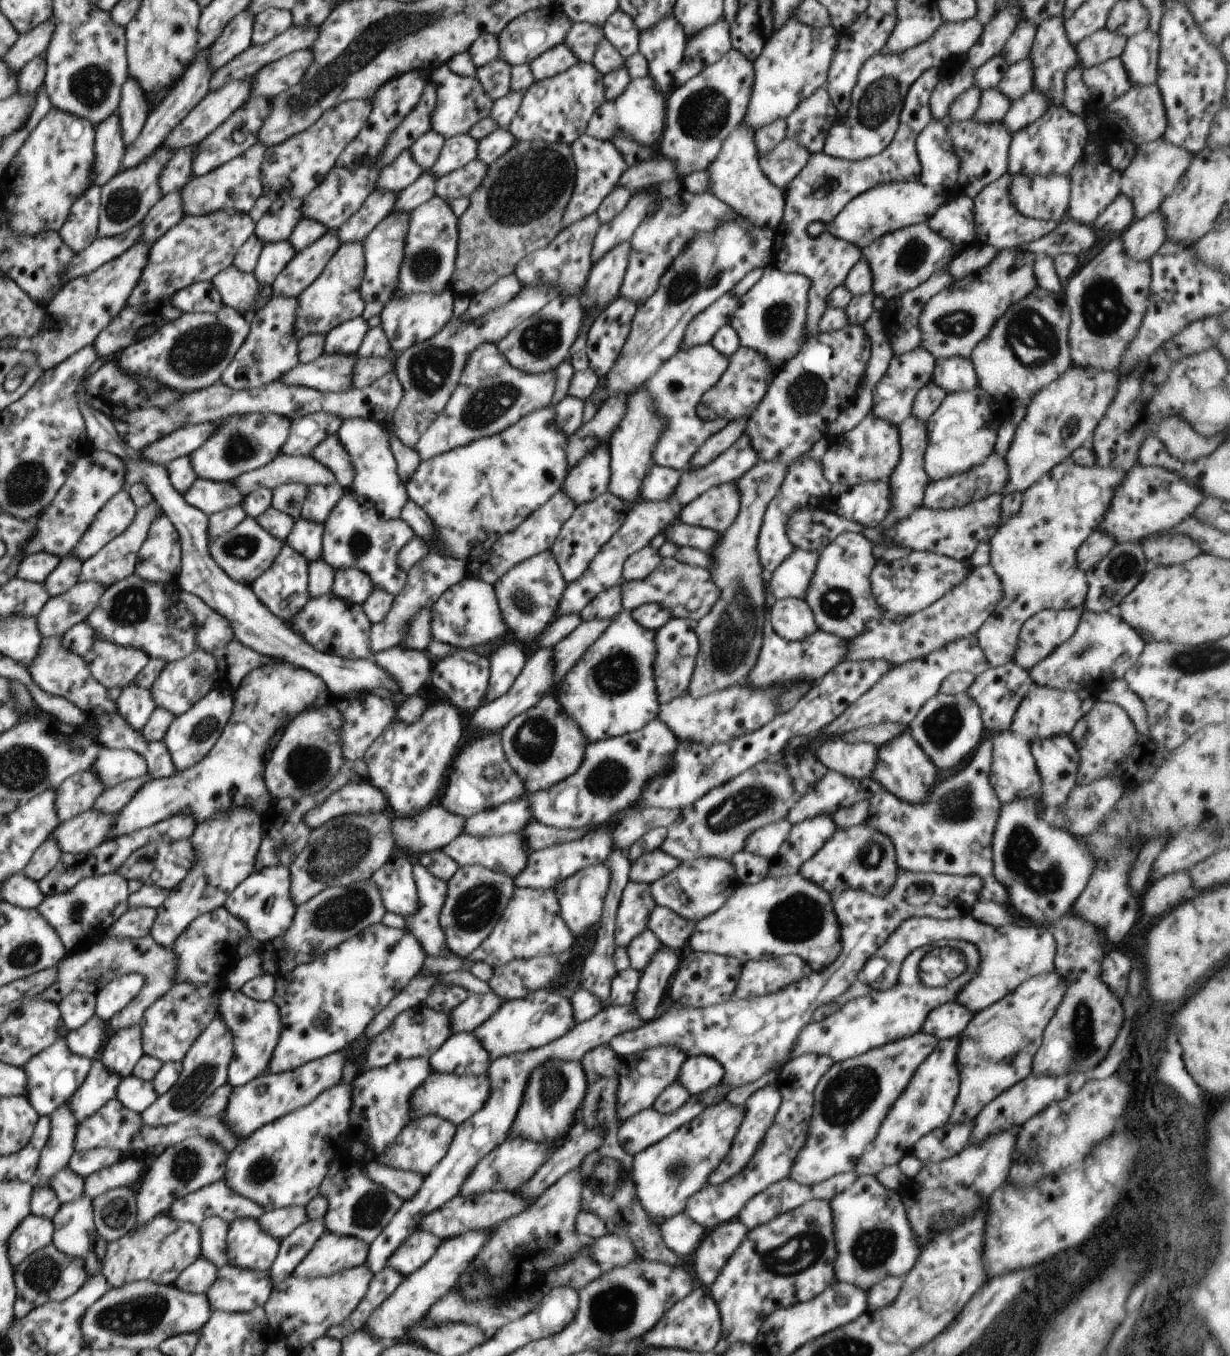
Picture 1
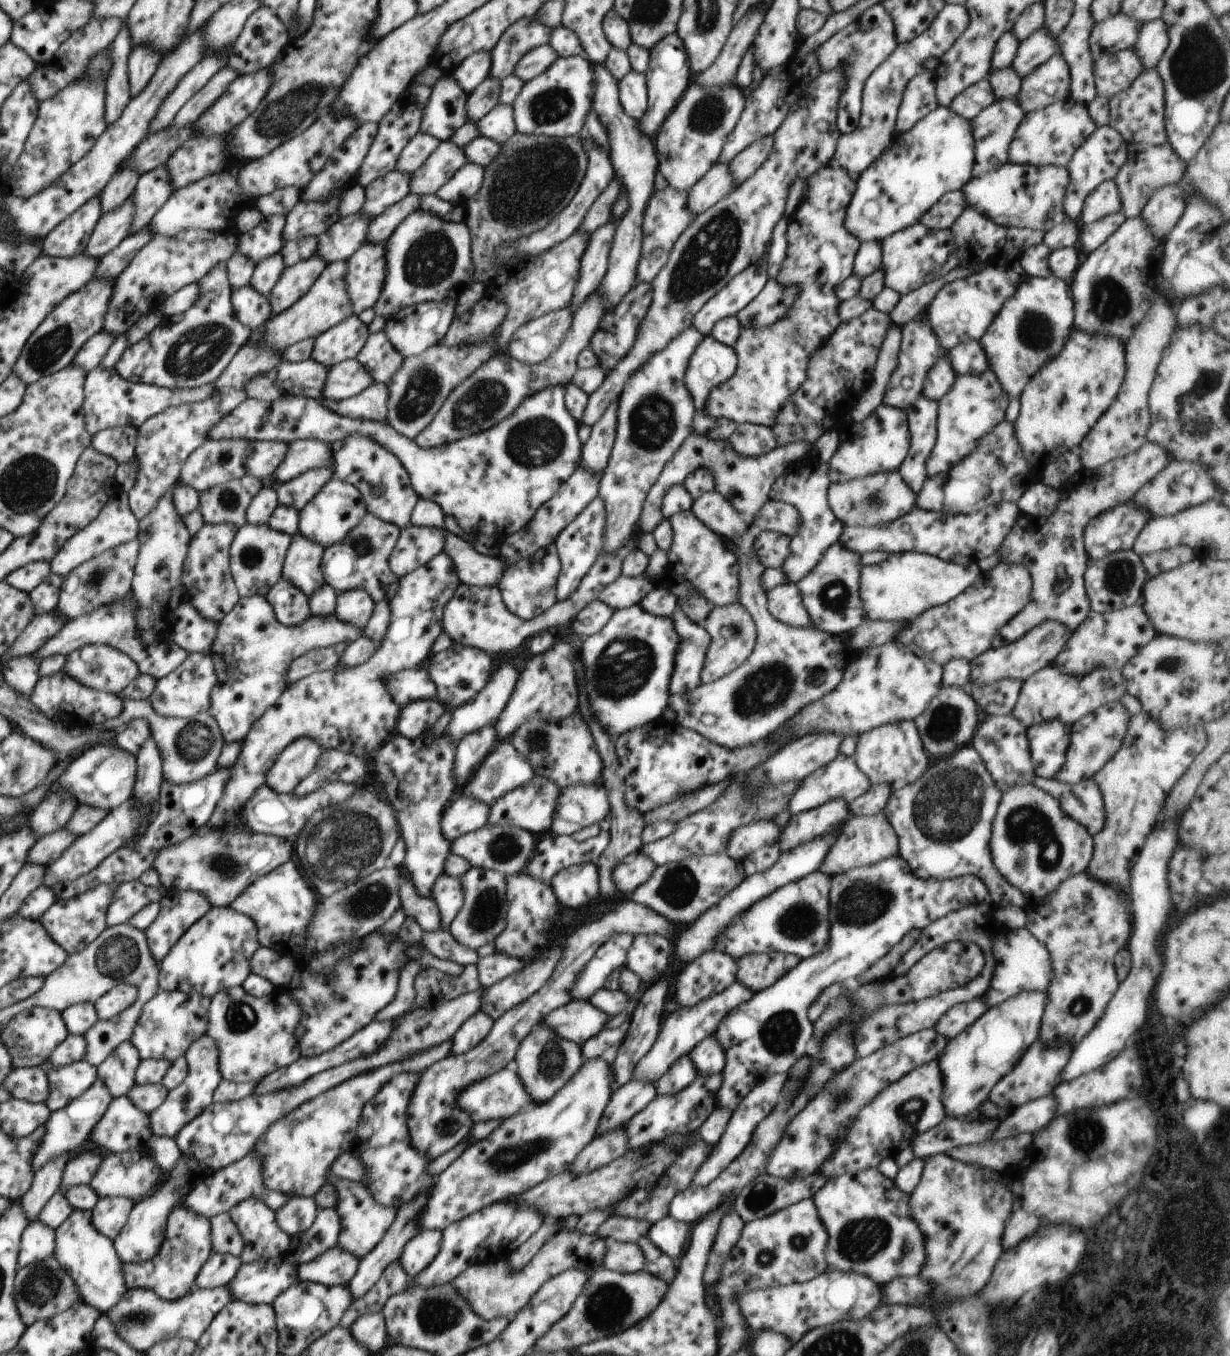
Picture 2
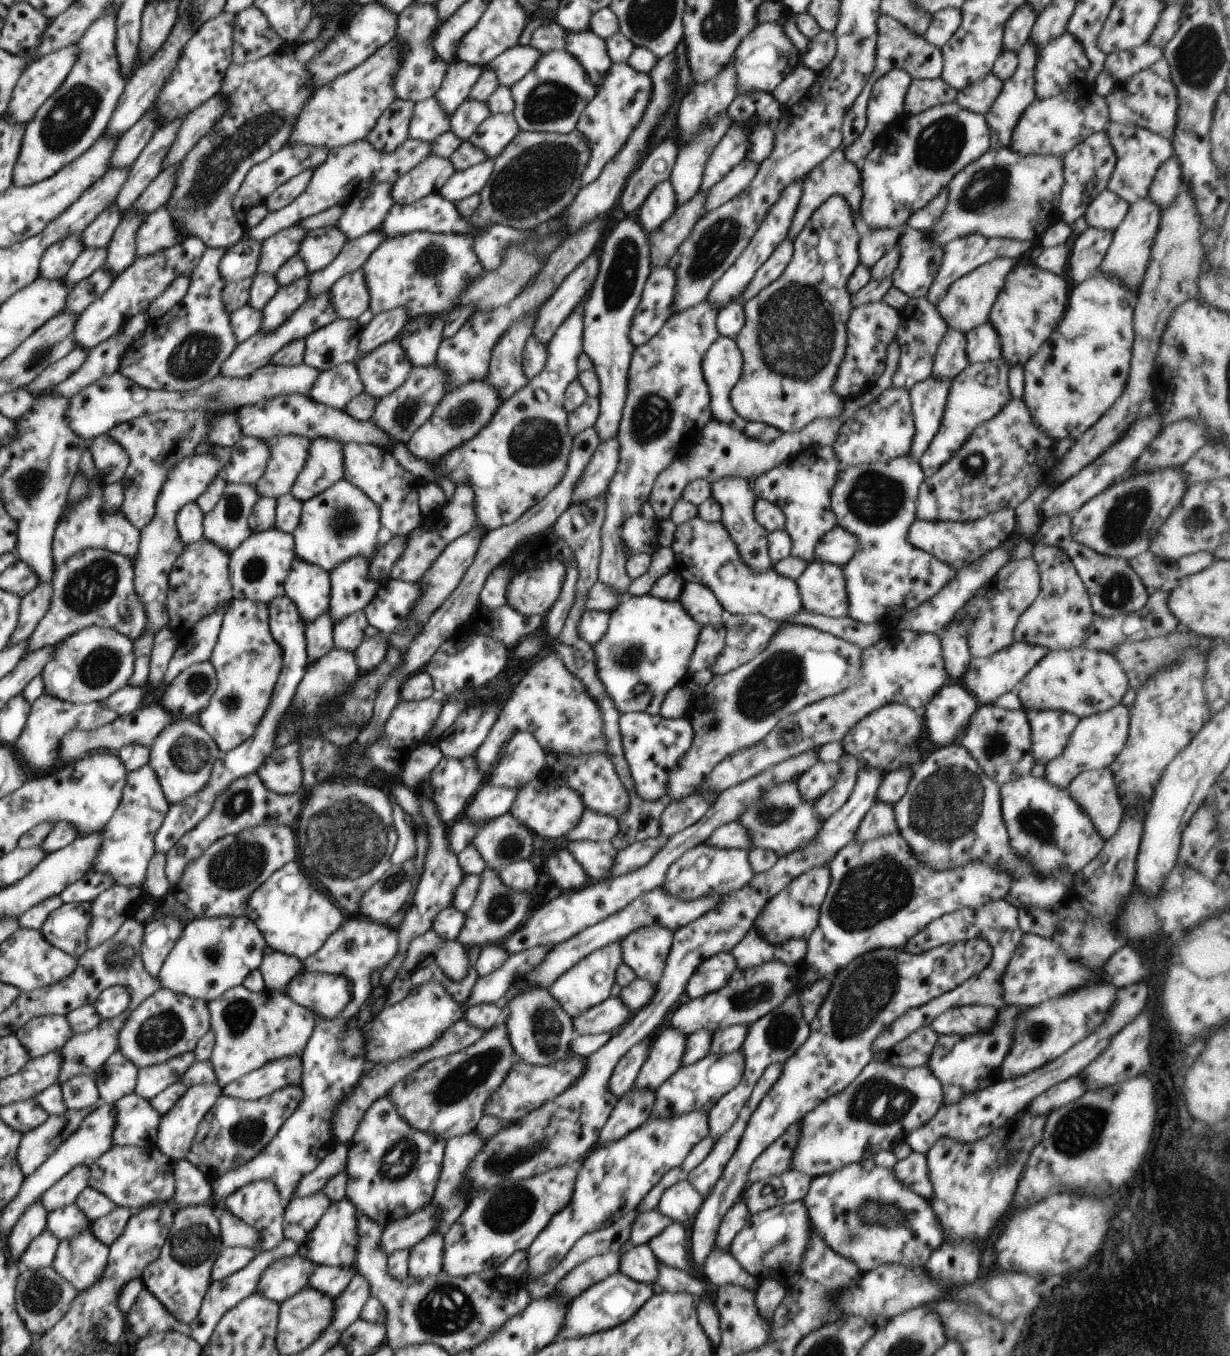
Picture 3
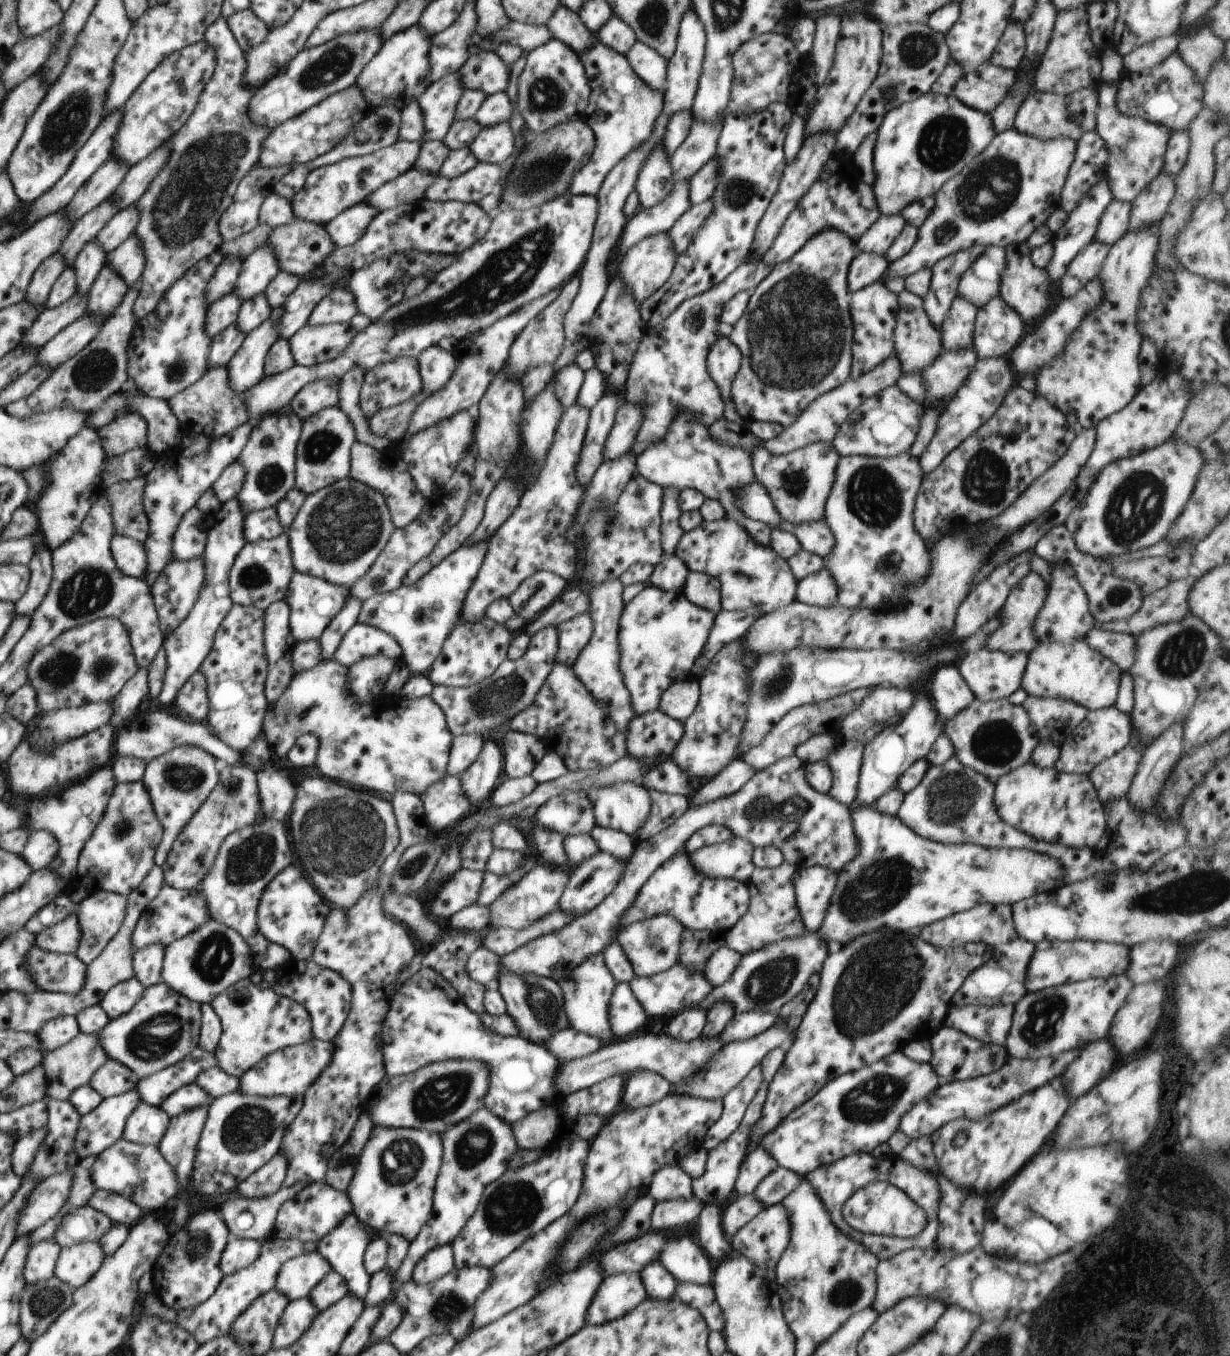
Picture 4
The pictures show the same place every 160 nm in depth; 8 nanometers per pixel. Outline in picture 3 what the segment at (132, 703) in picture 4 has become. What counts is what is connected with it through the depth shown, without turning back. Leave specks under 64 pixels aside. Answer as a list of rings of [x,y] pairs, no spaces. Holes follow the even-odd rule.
[[[212,445],[210,452],[200,454],[200,456],[186,456],[182,458],[177,466],[174,466],[166,482],[162,484],[160,494],[156,500],[155,514],[150,523],[140,531],[141,540],[138,554],[133,561],[134,570],[134,590],[138,594],[138,600],[142,602],[146,616],[148,616],[148,630],[142,638],[138,638],[138,642],[134,644],[135,664],[134,672],[130,676],[128,686],[138,686],[138,688],[147,689],[149,678],[149,665],[151,658],[154,636],[166,627],[168,624],[168,610],[166,610],[166,594],[168,594],[168,576],[174,567],[176,558],[185,550],[176,526],[176,518],[178,512],[190,504],[197,502],[202,492],[206,492],[206,488],[210,486],[210,482],[216,478],[216,474],[224,471],[226,462],[230,459],[232,448],[224,448],[222,446]]]

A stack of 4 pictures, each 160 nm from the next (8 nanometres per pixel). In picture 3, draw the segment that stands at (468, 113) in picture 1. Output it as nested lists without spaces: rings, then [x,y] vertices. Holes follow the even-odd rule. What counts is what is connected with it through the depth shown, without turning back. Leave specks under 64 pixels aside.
[[[434,97],[416,102],[408,126],[409,139],[432,143],[440,134],[450,131],[450,118]]]

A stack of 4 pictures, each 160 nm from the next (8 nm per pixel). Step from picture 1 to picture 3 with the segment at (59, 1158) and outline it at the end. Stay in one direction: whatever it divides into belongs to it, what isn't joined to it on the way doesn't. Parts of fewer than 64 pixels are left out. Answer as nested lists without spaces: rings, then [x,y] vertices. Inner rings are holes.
[[[40,1198],[26,1208],[22,1218],[13,1226],[7,1243],[9,1254],[16,1262],[19,1262],[20,1255],[25,1252],[28,1243],[47,1228],[47,1213]]]

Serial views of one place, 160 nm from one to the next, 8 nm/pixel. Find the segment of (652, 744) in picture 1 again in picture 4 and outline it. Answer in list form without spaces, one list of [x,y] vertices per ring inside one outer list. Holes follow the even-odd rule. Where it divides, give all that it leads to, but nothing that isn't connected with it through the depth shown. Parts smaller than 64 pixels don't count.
[[[596,825],[590,834],[601,852],[609,853],[618,860],[628,861],[637,847],[637,844],[620,830],[608,830]]]

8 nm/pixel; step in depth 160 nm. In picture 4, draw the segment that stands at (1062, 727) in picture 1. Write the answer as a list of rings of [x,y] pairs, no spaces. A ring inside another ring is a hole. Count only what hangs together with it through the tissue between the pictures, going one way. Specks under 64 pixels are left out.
[[[1085,641],[1074,644],[1044,642],[1029,653],[1021,688],[1035,698],[1064,698],[1082,704],[1088,711],[1115,706],[1122,672]]]

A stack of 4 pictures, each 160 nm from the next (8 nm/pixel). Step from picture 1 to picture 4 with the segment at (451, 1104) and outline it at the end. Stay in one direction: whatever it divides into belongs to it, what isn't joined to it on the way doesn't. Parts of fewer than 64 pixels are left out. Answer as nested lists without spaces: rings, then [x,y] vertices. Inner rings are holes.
[[[638,1034],[628,1037],[628,1040],[622,1042],[612,1042],[608,1046],[602,1046],[596,1054],[590,1054],[586,1058],[578,1058],[576,1060],[562,1060],[562,1072],[558,1068],[558,1084],[556,1090],[560,1094],[570,1094],[582,1088],[588,1088],[612,1074],[628,1074],[634,1070],[652,1070],[656,1074],[660,1074],[662,1078],[668,1080],[670,1084],[684,1084],[686,1080],[694,1078],[698,1074],[698,1070],[702,1070],[702,1066],[708,1066],[712,1058],[716,1058],[720,1054],[720,1050],[724,1050],[726,1042],[722,1042],[720,1034],[715,1036],[702,1036],[695,1040],[682,1042],[680,1038],[670,1038],[664,1034]]]

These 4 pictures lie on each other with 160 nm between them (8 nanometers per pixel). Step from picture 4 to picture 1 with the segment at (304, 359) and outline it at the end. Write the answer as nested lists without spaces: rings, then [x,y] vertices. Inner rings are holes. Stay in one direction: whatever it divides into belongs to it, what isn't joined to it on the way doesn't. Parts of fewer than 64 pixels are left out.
[[[361,316],[338,325],[325,336],[325,352],[356,355],[369,329]]]

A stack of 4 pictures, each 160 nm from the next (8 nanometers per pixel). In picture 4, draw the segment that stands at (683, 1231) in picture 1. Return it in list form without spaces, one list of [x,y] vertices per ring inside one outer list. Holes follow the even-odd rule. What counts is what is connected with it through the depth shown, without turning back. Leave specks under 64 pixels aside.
[[[671,1232],[668,1244],[662,1248],[659,1262],[674,1276],[677,1282],[698,1284],[700,1286],[710,1284],[709,1282],[712,1280],[712,1266],[710,1266],[705,1253],[702,1252],[703,1249],[696,1242],[692,1242],[692,1238],[688,1238],[688,1236],[674,1236],[674,1233],[676,1232]]]

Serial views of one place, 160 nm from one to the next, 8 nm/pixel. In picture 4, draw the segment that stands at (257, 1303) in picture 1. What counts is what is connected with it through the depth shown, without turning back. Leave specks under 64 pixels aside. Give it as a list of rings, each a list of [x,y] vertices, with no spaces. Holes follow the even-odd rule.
[[[308,1252],[292,1258],[282,1266],[274,1289],[290,1301],[309,1297],[314,1286],[322,1282],[322,1278],[326,1278],[330,1272],[332,1266],[320,1252]]]

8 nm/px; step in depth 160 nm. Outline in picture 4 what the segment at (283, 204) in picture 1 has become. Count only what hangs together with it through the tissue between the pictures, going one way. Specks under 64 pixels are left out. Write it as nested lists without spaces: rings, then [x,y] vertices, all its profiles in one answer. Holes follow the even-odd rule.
[[[226,255],[223,262],[216,268],[214,277],[208,282],[206,286],[206,293],[204,298],[208,302],[208,308],[212,306],[212,302],[220,300],[222,296],[226,296],[234,288],[240,266],[242,266],[242,258],[237,255]]]

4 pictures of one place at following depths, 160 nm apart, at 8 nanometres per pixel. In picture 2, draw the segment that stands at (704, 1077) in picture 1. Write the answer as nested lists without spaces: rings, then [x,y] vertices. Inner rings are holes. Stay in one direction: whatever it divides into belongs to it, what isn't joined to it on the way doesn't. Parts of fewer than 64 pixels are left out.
[[[714,1036],[704,1038],[690,1053],[698,1075],[720,1074],[726,1066],[726,1052]]]

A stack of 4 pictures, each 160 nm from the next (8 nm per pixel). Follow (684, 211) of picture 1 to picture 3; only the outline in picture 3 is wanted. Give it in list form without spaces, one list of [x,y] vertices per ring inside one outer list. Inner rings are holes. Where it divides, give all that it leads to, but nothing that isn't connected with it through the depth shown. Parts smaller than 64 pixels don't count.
[[[670,180],[654,186],[642,206],[640,206],[640,225],[645,234],[652,234],[677,210],[676,196]]]

